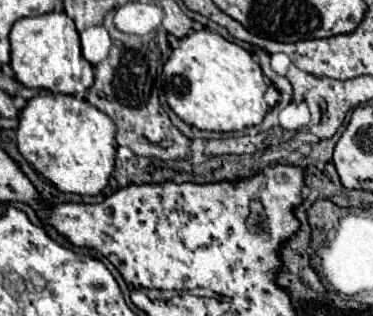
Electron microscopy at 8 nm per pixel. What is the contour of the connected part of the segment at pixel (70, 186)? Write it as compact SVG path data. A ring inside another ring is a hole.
M40 93L32 97L22 109L22 119L16 129L18 151L22 157L46 179L50 179L64 193L78 195L98 195L106 185L114 171L114 155L116 155L116 125L114 121L98 111L94 105L76 99L74 95L62 93Z

